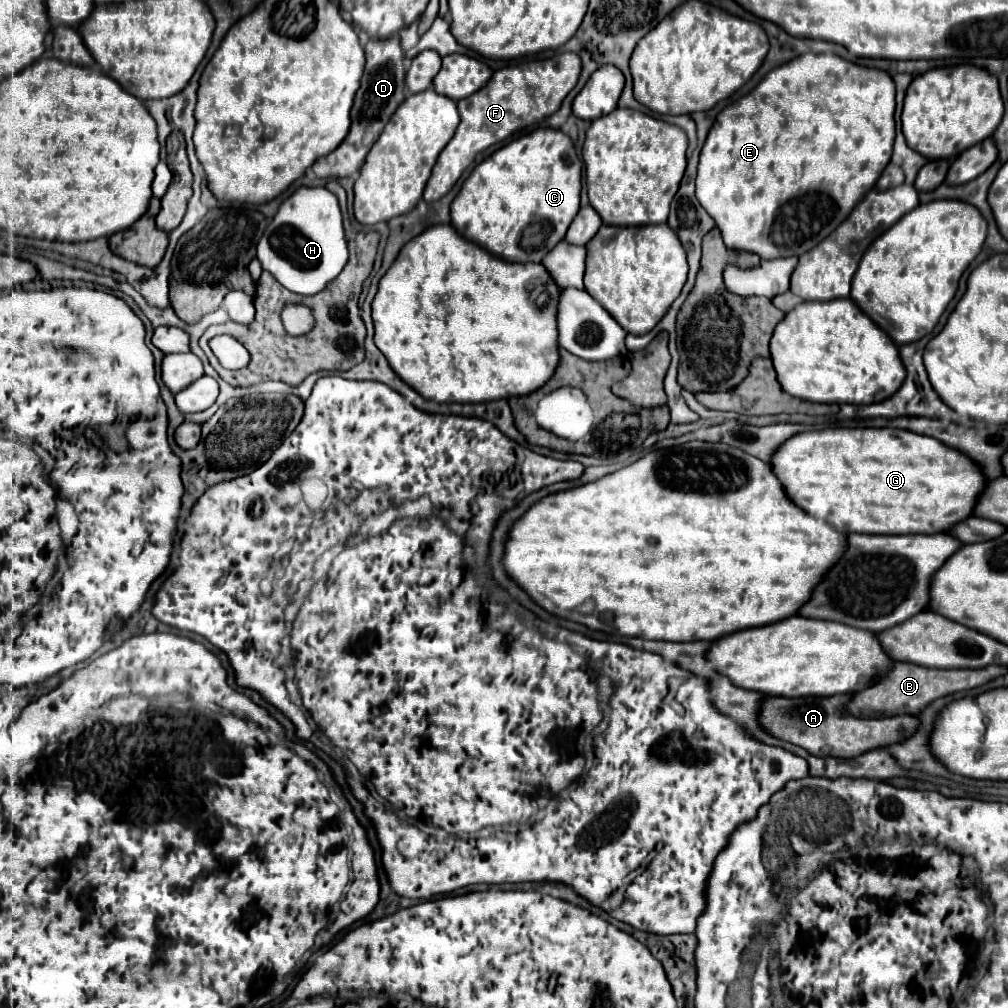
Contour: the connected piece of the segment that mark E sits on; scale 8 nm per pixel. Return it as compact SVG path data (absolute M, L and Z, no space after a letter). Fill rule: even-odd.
M804 53L776 69L772 69L760 85L750 91L746 97L734 101L728 105L724 111L718 113L712 131L708 133L708 139L700 151L700 165L698 165L698 177L696 177L696 197L700 199L700 205L712 215L716 221L716 227L722 233L722 239L726 247L730 249L744 249L752 251L764 259L776 259L776 257L792 257L792 255L802 255L804 251L810 251L816 247L822 239L826 239L856 207L860 199L872 187L876 185L880 173L884 167L890 163L892 155L892 145L894 145L894 81L886 71L880 69L868 69L854 65L846 59L840 59L838 55L830 53Z

